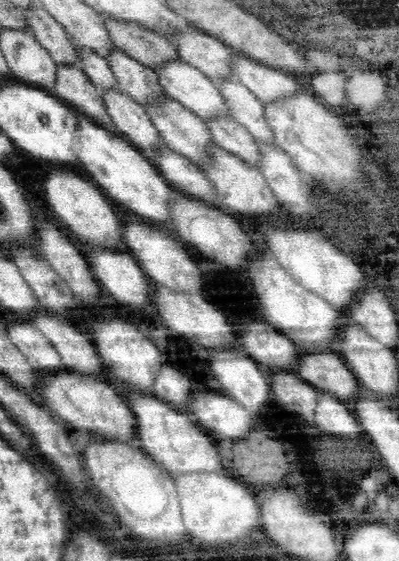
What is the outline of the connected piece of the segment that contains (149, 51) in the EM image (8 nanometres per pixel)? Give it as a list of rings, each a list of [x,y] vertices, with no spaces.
[[[102,17],[102,22],[116,48],[149,68],[155,69],[168,60],[181,60],[176,44],[156,31],[149,31],[136,22],[114,18]]]

